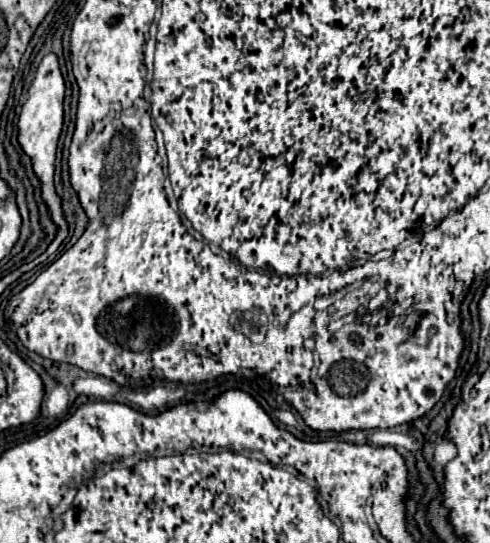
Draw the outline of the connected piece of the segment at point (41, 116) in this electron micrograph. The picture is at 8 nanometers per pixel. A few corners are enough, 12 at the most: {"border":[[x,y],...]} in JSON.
{"border":[[48,52],[36,70],[18,120],[18,142],[42,180],[41,195],[69,235],[54,187],[64,124],[64,78]]}

